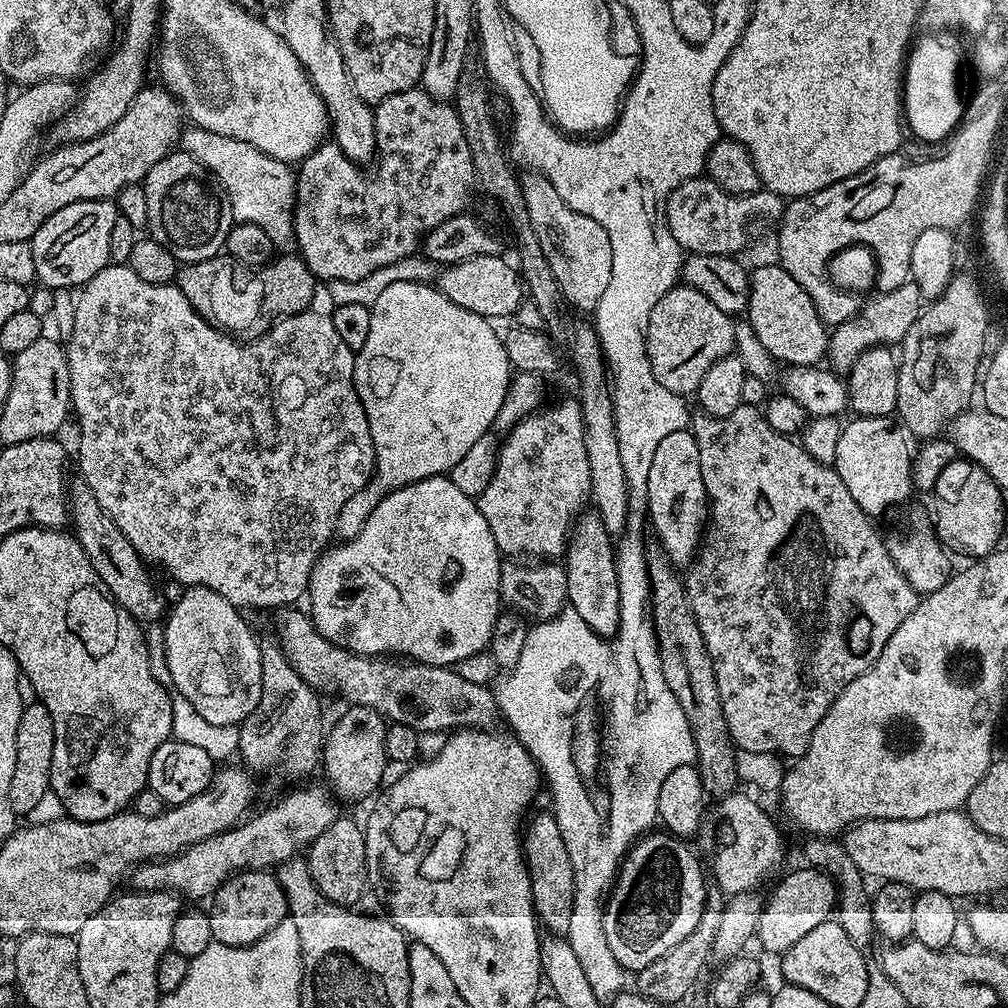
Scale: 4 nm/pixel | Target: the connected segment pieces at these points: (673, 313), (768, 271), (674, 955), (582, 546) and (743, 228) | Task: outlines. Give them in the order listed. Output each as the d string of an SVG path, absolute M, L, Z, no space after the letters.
M677 286L665 294L656 303L654 310L650 310L650 318L646 326L646 354L650 358L650 370L654 370L654 378L666 386L674 394L688 398L695 393L696 388L706 378L706 370L715 360L721 360L724 356L733 355L736 344L736 328L733 317L727 316L706 294L687 286Z
M779 263L760 264L751 269L748 285L750 298L746 319L756 335L756 340L776 360L781 360L784 366L794 368L811 368L819 365L820 360L829 355L829 329L824 319L818 314L810 294L794 282L794 278L781 268Z
M712 886L707 889L704 897L704 909L702 918L698 918L698 926L674 946L662 958L650 962L650 966L643 968L641 972L635 973L634 984L635 991L642 996L648 996L662 1006L676 1004L679 1000L684 1000L688 996L688 991L700 980L700 975L704 972L704 963L710 960L712 956L712 947L714 946L714 934L718 932L719 919L722 918L722 910L726 903L726 897L719 888Z
M585 510L576 517L568 538L568 546L562 557L566 582L568 583L568 604L594 630L605 638L615 637L620 627L620 599L618 598L618 576L616 574L616 553L613 537L608 535L602 518L595 510Z
M710 178L687 180L667 193L668 205L663 205L664 222L685 253L714 254L735 257L748 244L748 231L756 219L779 221L785 201L772 192L761 190L751 196L735 196L722 190Z

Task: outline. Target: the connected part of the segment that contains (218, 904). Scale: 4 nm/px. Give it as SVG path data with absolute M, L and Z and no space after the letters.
M268 870L237 872L210 897L206 911L210 918L212 939L226 946L250 946L261 940L274 926L289 919L286 894L275 875Z

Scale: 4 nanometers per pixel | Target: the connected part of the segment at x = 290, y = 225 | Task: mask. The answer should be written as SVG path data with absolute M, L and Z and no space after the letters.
M188 126L180 133L179 147L189 152L198 163L207 168L218 181L219 187L226 193L227 203L232 205L233 221L241 224L253 224L270 234L273 245L284 250L294 240L294 209L296 206L296 172L280 160L270 158L262 150L250 146L250 142L238 142L238 138L226 138L226 134L214 134L214 130Z

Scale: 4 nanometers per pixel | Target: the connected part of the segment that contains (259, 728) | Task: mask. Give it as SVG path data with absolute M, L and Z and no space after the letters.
M261 635L259 641L262 698L258 698L258 706L238 726L238 756L245 760L243 763L253 773L272 772L277 768L282 775L296 780L299 776L310 775L315 768L317 771L322 760L322 749L326 743L326 720L324 724L324 716L320 713L321 697L315 688L300 677L298 670L294 670L275 635Z

